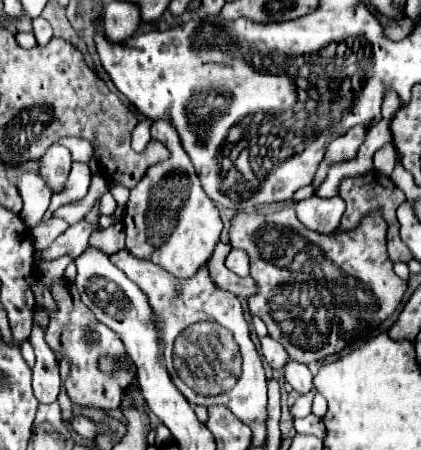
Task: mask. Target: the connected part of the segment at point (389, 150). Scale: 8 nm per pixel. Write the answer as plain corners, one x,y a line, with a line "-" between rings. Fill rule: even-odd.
392,142
386,143
373,157
374,170
383,175
390,176
396,165
394,146

